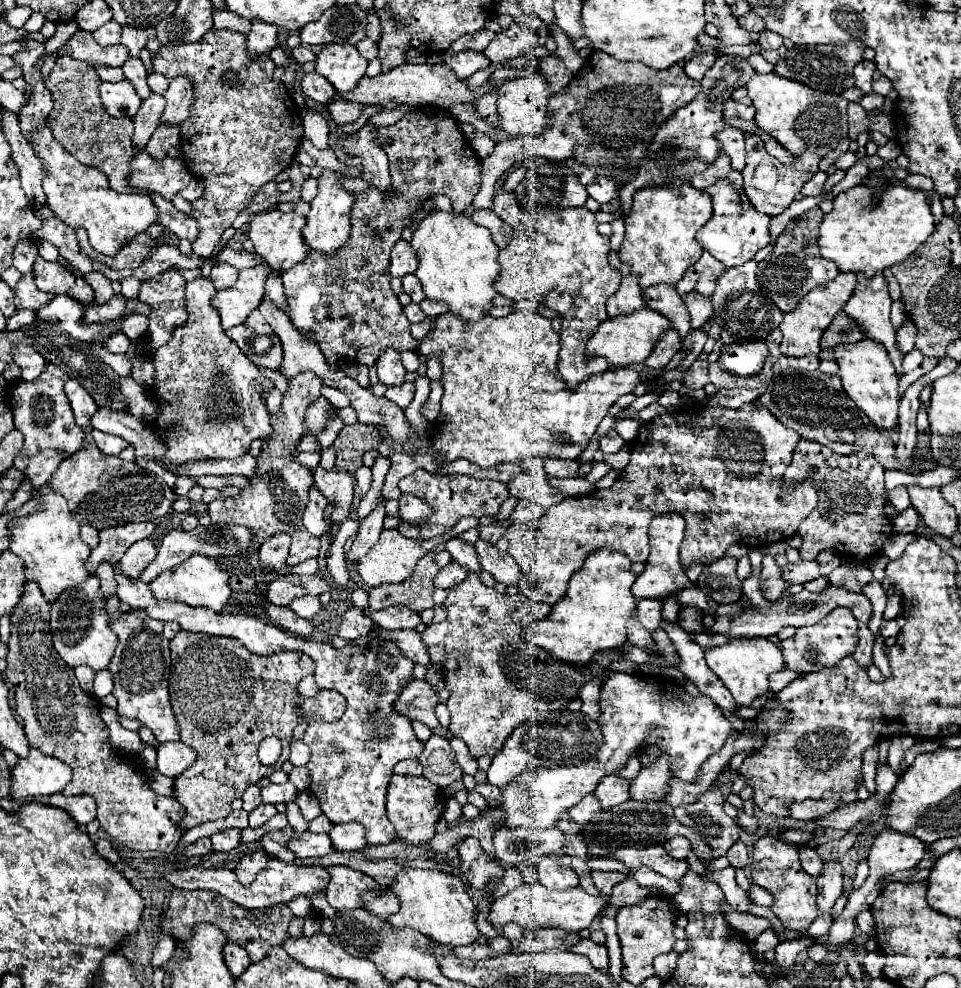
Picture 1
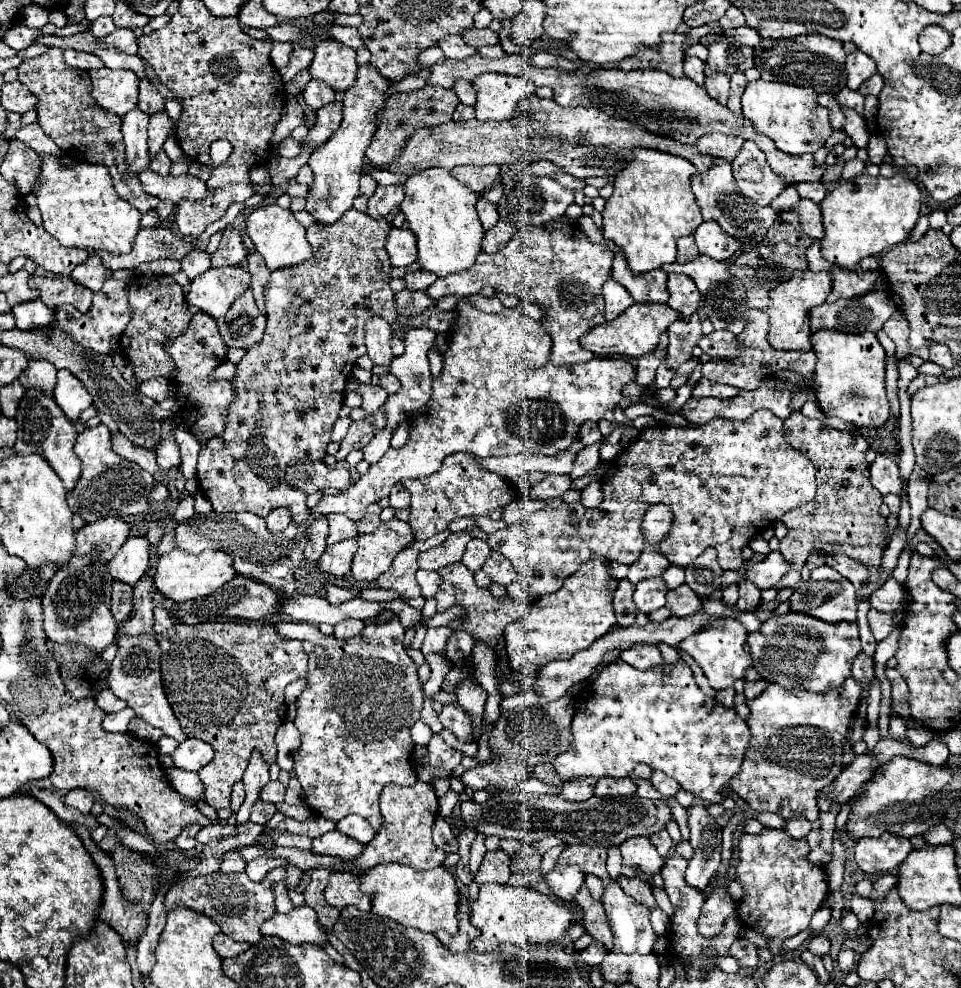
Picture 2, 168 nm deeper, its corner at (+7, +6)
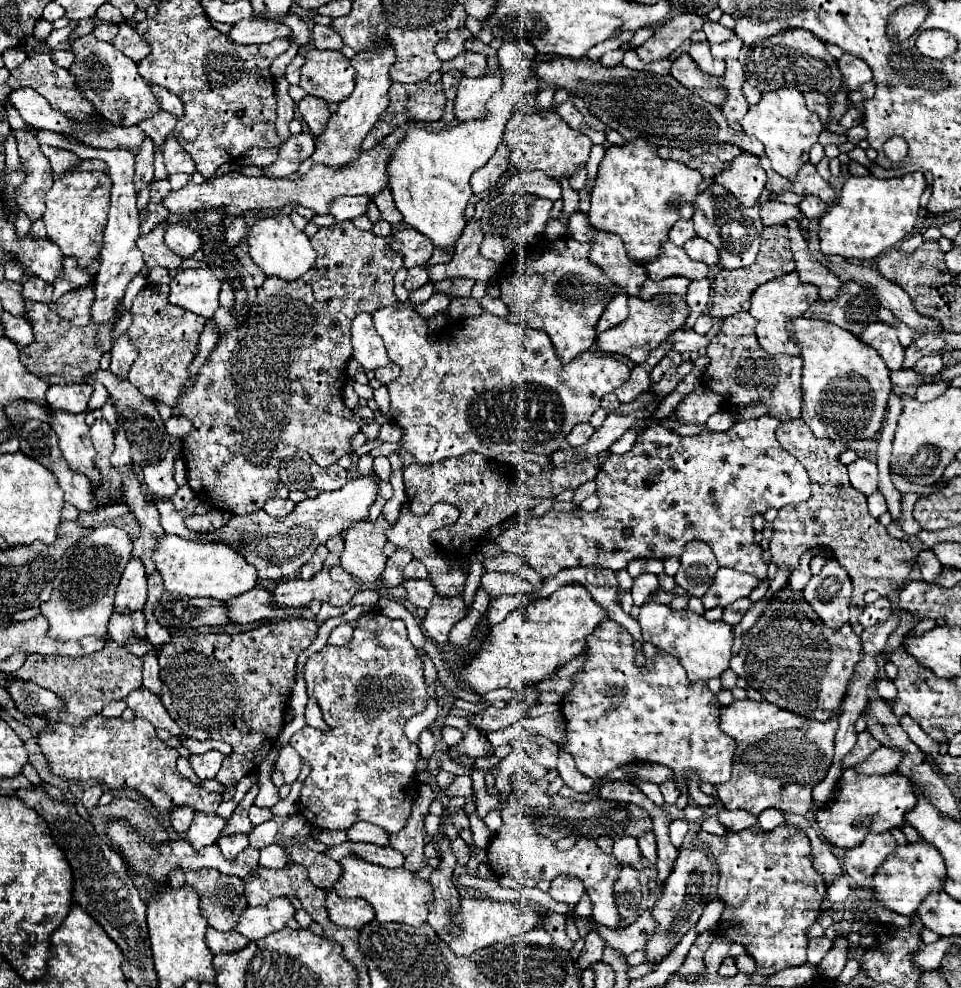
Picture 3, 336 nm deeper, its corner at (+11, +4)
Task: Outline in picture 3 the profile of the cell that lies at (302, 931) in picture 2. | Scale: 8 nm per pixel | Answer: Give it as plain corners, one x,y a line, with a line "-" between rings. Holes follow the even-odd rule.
286,897
270,899
264,905
248,907
248,911
240,915
236,931
248,937
250,941
256,941
274,931
280,931
290,917
294,917
294,907

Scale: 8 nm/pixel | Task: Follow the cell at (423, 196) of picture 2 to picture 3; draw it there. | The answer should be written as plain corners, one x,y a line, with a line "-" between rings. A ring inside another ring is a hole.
504,43
498,49
502,73
502,89
486,103
486,115
474,121
462,121
460,125
446,127
444,131
428,131
418,123
412,123
398,143
388,161
390,191
396,207
404,215
404,221
416,231
426,235
434,247
452,249
466,225
464,209
472,197
470,177
476,169
484,167
496,153
502,141
504,125
516,111
518,103
540,89
534,67
534,47
530,43

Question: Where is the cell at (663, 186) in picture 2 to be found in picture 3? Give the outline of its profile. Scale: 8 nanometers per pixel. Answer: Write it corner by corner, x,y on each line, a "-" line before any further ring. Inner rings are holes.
642,139
624,143
620,147
608,147
602,161
600,161
600,171
596,185
592,187
590,193
590,211
588,219
596,229
616,233
628,251
628,257
638,263
652,261
654,257
660,255
660,245
668,239
668,233
672,225
678,219
690,219
694,209
696,209
696,195
698,195
698,185
702,181
700,171
686,167
684,163
672,161
672,159
662,159
656,153
656,145
644,143

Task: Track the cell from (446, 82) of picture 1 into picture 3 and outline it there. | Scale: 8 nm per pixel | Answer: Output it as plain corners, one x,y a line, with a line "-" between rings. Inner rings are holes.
552,59
552,61
538,63
538,77
566,91
574,91
576,97
584,99
588,103
588,109
594,111
594,115
602,119
606,127
618,131
626,141
644,139
654,145
668,145
668,147
680,147
680,149
708,147
714,143
730,143
740,147
742,151
752,151
760,155
768,175
768,181
766,181
768,191
776,191
776,193
794,191
798,195
816,195
828,205
836,201
836,191
830,187
828,181
824,181
818,175
816,167
810,163
802,165
802,189
794,189
796,183
790,183
788,179
772,171
768,157
764,155
764,147
760,147
756,139
744,135
744,131
730,129
730,125
726,123
726,117
716,105
706,103
698,95
692,95
672,75
656,75
652,71
634,71
624,65
604,67
600,61
592,61
592,59

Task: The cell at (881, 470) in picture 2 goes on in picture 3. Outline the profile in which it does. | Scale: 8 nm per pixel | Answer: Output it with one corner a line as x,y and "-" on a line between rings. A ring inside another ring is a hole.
868,459
852,461
848,465
848,477
850,477
850,485
864,495
878,491
878,469
876,463

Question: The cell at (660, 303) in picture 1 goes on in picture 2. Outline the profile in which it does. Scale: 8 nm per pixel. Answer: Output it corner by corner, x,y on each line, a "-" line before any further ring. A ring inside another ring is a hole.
620,249
614,251
612,277
628,289
636,303
668,303
668,273
662,269
654,269
652,273
634,275
630,273
624,253

